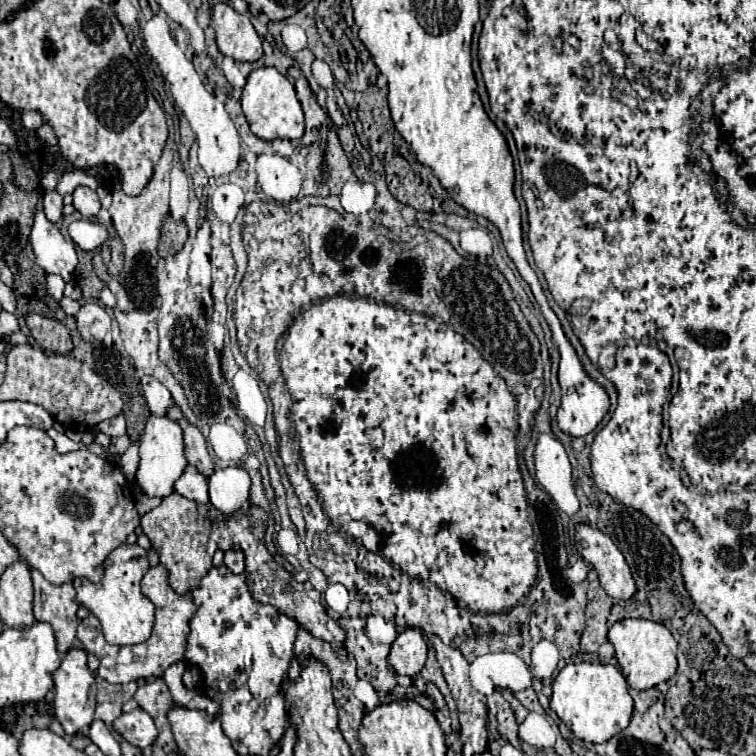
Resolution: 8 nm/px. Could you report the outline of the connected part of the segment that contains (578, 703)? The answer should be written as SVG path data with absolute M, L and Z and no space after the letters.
M573 663L565 665L553 681L551 709L573 731L577 739L589 743L605 743L629 725L633 699L627 691L627 681L623 673L615 665Z

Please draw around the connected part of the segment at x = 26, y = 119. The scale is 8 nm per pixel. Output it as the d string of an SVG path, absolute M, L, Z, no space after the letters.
M25 111L23 113L23 126L29 131L36 131L45 123L43 115L39 111Z

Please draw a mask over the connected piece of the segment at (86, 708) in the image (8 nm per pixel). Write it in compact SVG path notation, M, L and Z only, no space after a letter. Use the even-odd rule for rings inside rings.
M73 647L65 653L61 665L53 671L53 681L55 681L55 701L53 701L53 709L55 709L55 717L59 719L59 723L63 725L67 735L73 733L81 733L87 729L87 725L91 725L91 721L95 719L95 709L97 705L96 692L97 686L93 673L87 669L87 653L81 647Z

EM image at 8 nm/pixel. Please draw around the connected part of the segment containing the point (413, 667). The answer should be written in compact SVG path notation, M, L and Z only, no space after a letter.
M405 629L395 641L393 649L389 651L389 665L395 669L397 675L417 675L423 669L427 659L427 645L423 641L421 629Z

